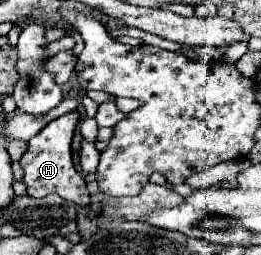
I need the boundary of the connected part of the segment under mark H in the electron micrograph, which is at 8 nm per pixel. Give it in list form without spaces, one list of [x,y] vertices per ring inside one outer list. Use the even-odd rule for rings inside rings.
[[[67,113],[55,121],[51,121],[43,131],[39,131],[31,141],[27,151],[21,157],[21,165],[25,169],[23,183],[27,187],[27,195],[31,197],[45,197],[57,193],[59,197],[77,203],[81,207],[89,205],[89,191],[85,187],[85,179],[81,173],[75,171],[71,161],[71,139],[73,131],[79,123],[79,113]]]

